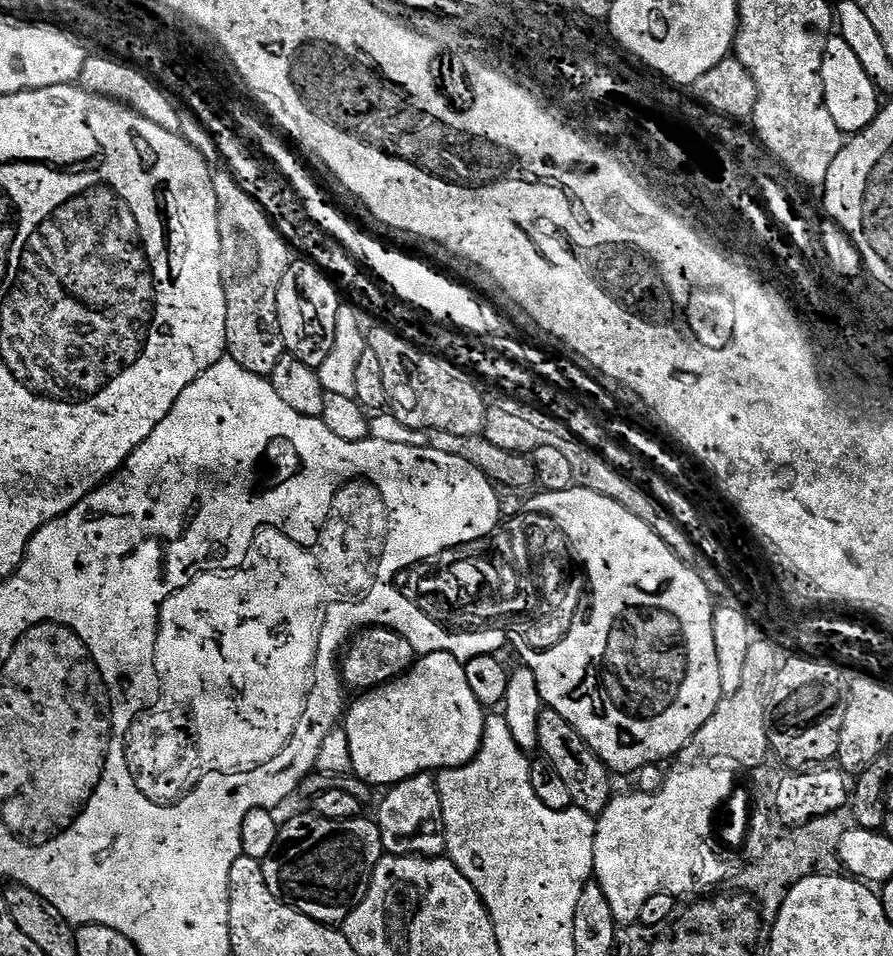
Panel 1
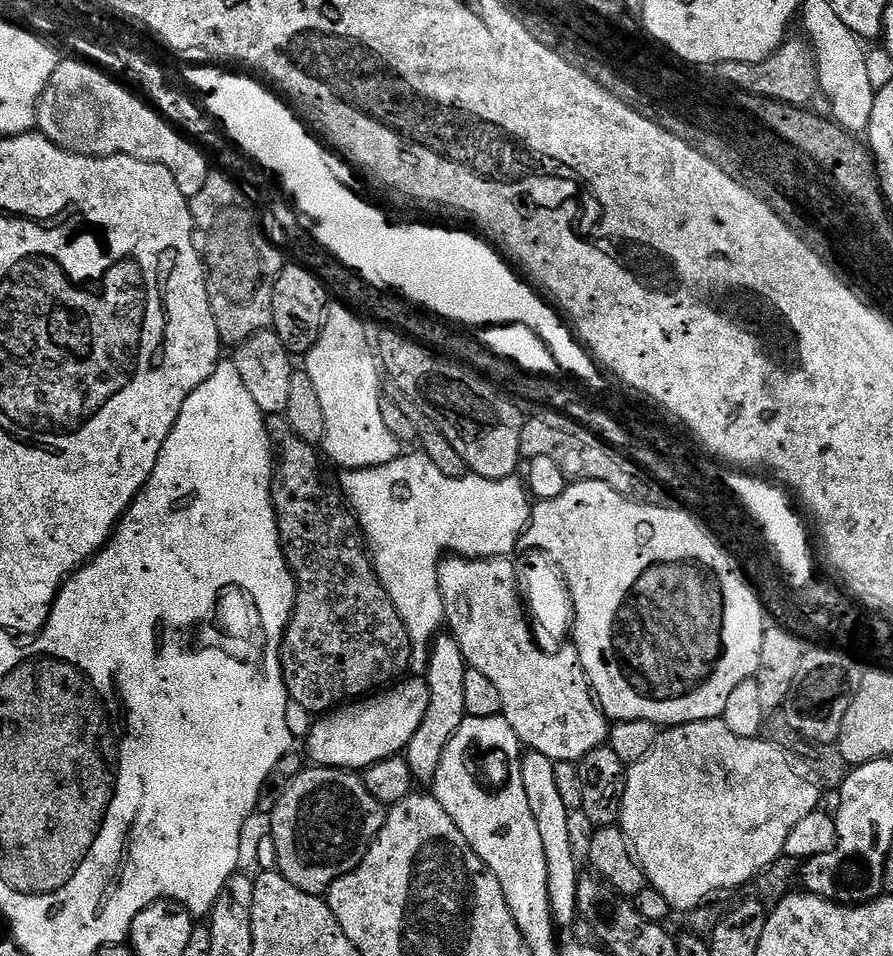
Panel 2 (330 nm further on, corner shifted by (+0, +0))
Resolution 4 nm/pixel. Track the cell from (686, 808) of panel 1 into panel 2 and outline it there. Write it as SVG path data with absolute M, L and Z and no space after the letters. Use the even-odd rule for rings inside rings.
M720 718L699 720L693 724L678 724L661 731L650 752L627 769L618 826L624 831L624 837L627 838L628 843L632 845L632 851L650 887L658 890L662 898L666 898L669 909L691 913L703 900L705 903L714 894L714 889L723 885L737 884L741 880L750 883L768 868L768 861L775 857L776 852L784 851L786 838L790 838L790 830L798 826L798 822L806 818L806 814L815 812L821 807L820 792L814 784L811 779L803 781L792 775L780 752L776 752L775 743L771 739L742 738L734 734L734 730L725 726L723 719Z

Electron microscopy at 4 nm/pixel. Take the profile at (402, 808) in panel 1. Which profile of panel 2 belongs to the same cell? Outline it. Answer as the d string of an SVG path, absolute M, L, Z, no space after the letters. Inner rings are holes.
M441 634L432 641L428 650L428 670L426 679L430 690L430 702L426 706L426 716L422 718L422 726L414 730L414 738L410 738L406 749L406 759L412 771L413 781L431 785L438 762L442 760L442 754L454 738L458 726L466 719L464 711L464 679L468 665L464 662L464 655L458 646L458 642L450 634Z

